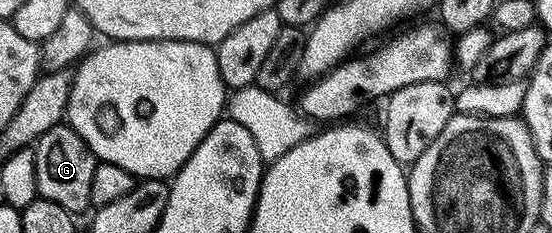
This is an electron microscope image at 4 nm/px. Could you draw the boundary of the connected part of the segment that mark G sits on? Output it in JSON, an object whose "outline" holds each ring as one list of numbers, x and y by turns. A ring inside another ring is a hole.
{"outline":[[60,125,49,129,41,138,36,139,33,150,38,198,53,201,61,205,61,209,72,213,88,210,91,207,93,169,97,160,83,143,83,138,75,134,70,127]]}

